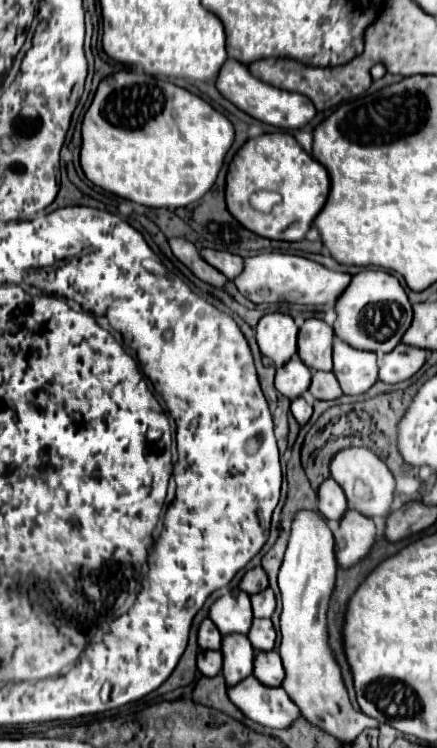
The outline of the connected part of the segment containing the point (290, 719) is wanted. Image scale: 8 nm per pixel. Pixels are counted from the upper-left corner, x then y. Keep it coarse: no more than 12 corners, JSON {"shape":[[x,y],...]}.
{"shape":[[248,676],[228,696],[246,718],[284,730],[300,708],[284,688]]}

